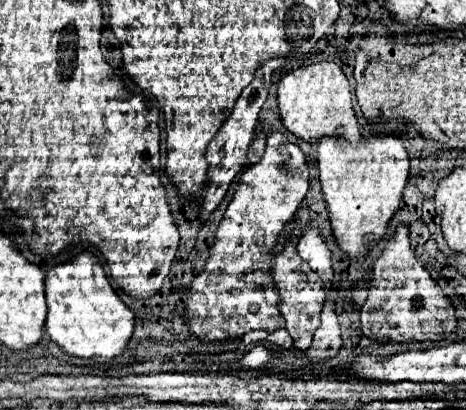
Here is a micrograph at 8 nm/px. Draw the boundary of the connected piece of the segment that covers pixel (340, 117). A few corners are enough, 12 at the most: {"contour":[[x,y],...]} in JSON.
{"contour":[[335,62],[283,76],[277,108],[303,142],[361,138]]}

